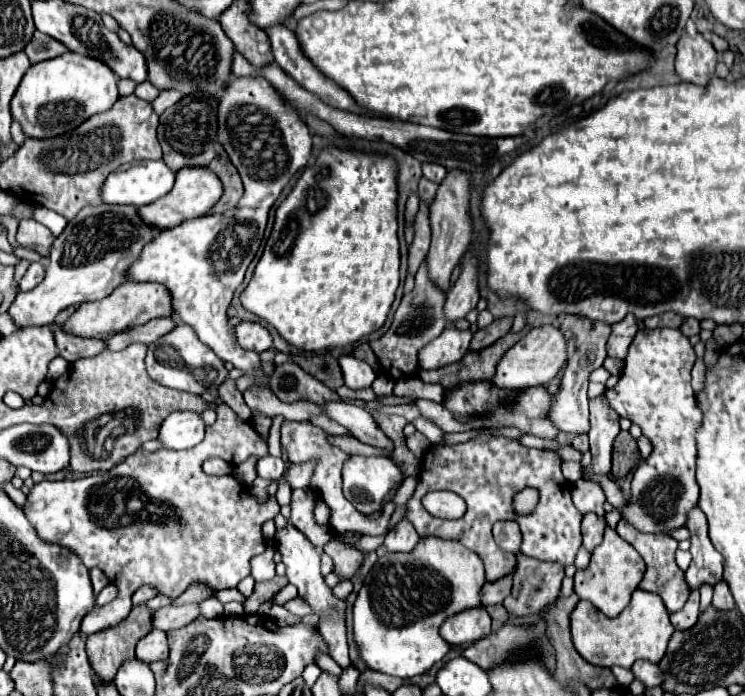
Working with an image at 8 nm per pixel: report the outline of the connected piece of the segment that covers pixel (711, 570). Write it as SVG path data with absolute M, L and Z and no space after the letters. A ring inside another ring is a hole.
M699 506L687 512L685 528L691 532L691 566L685 572L687 584L691 590L699 590L701 584L715 586L723 574L723 560L721 554L713 548L707 536L707 518Z

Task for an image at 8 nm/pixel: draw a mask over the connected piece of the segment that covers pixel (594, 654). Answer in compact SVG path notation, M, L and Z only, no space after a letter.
M635 590L633 598L629 602L629 606L617 616L617 618L607 618L603 612L599 612L591 602L581 600L575 610L571 612L571 636L573 636L573 644L575 650L593 666L623 666L623 668L631 668L635 660L651 660L651 662L659 662L667 650L667 642L671 638L671 634L675 632L675 628L669 622L669 612L663 604L663 600L657 594L649 594L645 590Z

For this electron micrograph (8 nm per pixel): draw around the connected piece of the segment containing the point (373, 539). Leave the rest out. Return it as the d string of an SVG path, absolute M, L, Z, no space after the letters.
M363 536L357 544L353 544L359 550L377 550L383 542L383 536Z

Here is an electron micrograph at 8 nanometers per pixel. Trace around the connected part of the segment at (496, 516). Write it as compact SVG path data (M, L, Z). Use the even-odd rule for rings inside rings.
M481 434L465 444L431 446L423 456L421 480L415 494L407 502L407 508L407 520L415 526L419 536L449 538L475 550L485 562L487 580L497 580L513 572L517 564L515 554L501 550L493 540L491 528L499 520L515 520L519 524L523 534L521 554L525 556L539 560L559 560L563 566L567 566L573 564L581 546L579 526L583 516L571 502L571 484L561 474L561 458L551 450L527 448L519 444L519 440L509 440L503 436ZM527 486L539 490L539 504L535 512L517 516L511 508L511 502L513 496ZM431 490L451 490L459 494L467 504L465 516L459 520L441 520L431 516L421 504L421 498Z

